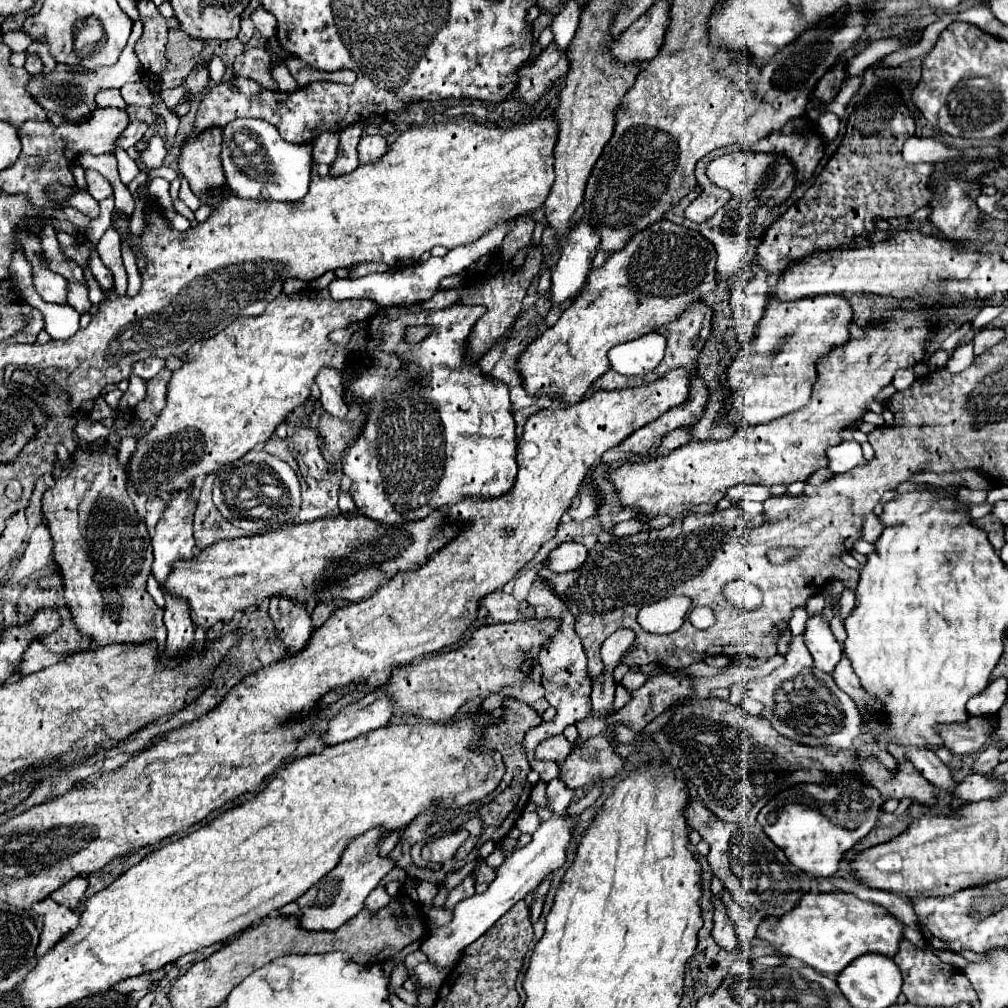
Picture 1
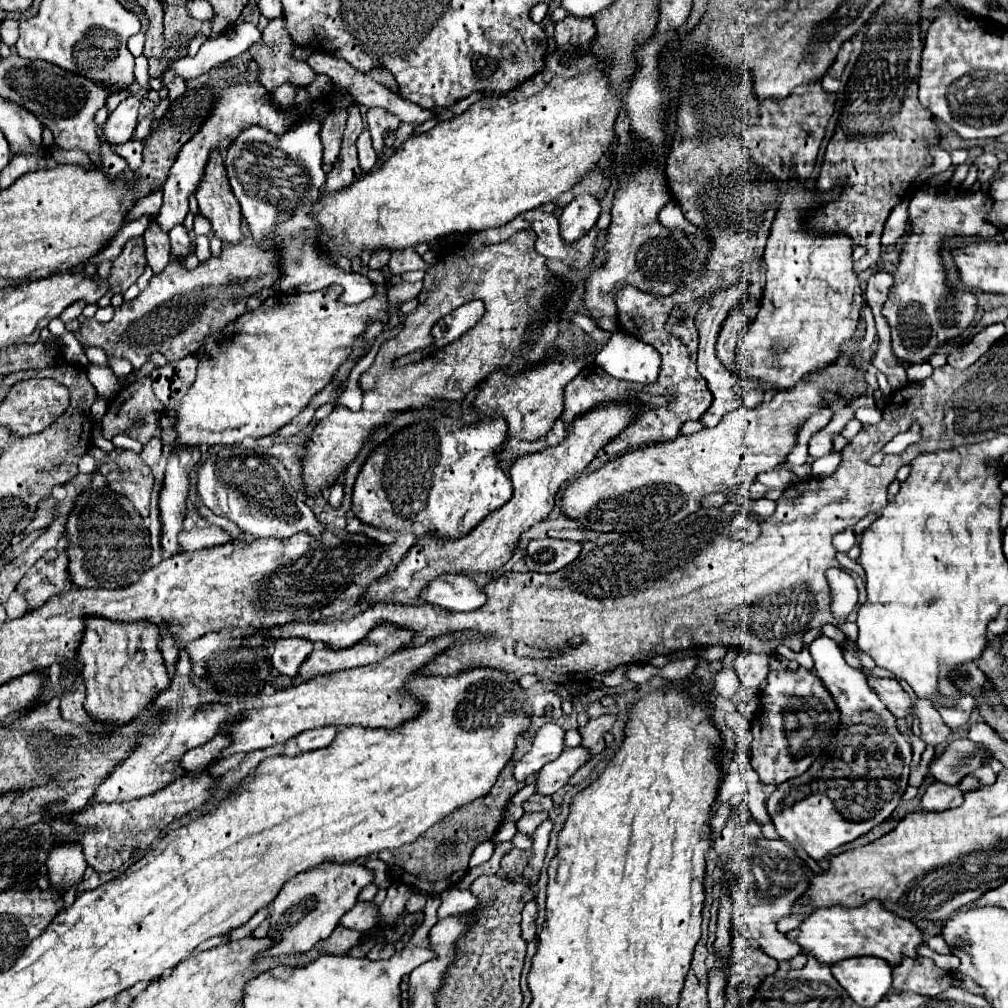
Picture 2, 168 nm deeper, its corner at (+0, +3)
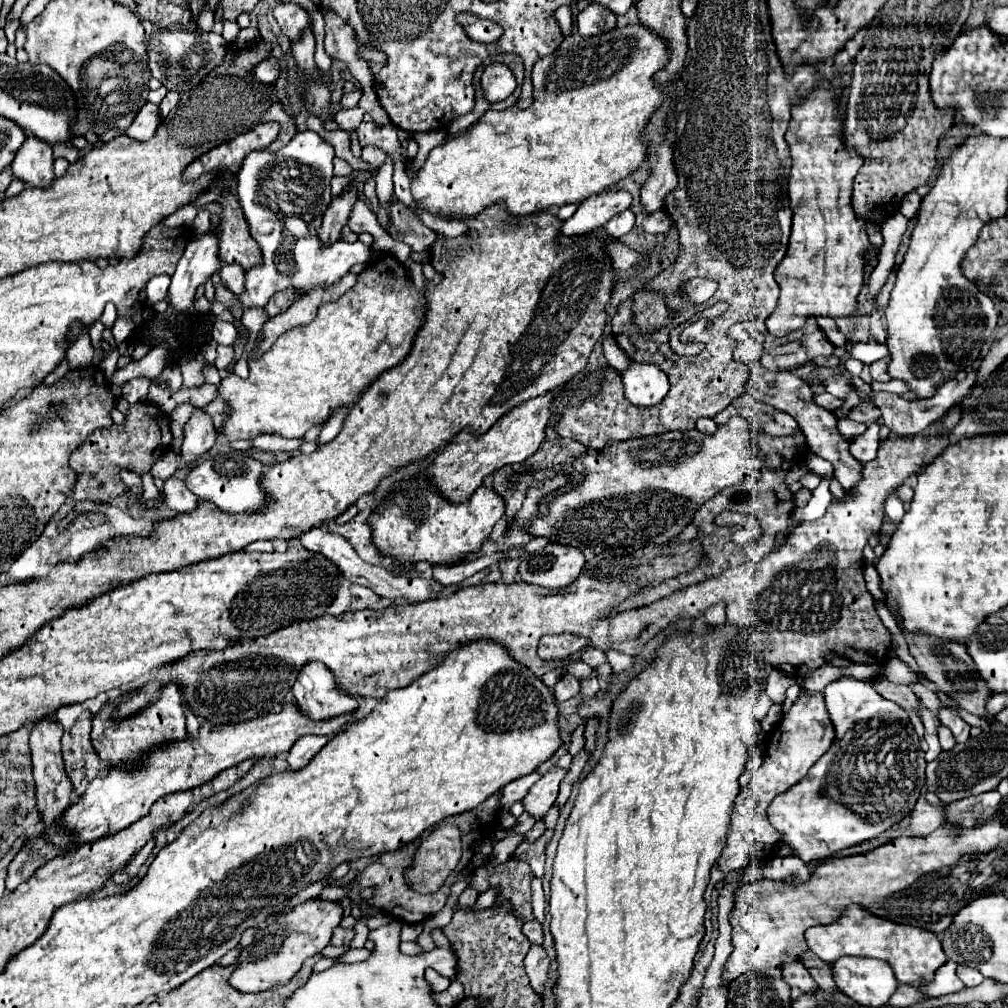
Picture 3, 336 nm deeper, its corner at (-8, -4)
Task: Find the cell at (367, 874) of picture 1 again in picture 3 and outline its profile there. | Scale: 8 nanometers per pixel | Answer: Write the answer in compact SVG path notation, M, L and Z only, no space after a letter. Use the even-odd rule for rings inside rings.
M309 899L265 929L257 929L253 943L241 947L241 953L235 961L235 971L229 977L229 985L241 993L261 993L279 985L287 985L307 957L321 953L321 949L329 945L333 929L339 925L341 917L343 907L337 901Z

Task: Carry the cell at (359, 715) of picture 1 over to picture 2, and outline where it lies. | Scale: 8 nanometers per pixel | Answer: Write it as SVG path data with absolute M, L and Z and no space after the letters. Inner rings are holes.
M325 726L325 728L317 728L317 730L307 730L307 732L301 732L297 736L297 744L303 752L309 752L309 750L319 750L319 748L325 748L333 742L333 738L337 736L339 728L337 726Z

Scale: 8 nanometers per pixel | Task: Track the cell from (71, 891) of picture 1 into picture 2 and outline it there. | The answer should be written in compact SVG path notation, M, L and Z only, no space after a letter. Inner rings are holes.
M59 844L51 850L47 858L49 882L61 890L69 890L83 880L87 862L83 858L79 844Z

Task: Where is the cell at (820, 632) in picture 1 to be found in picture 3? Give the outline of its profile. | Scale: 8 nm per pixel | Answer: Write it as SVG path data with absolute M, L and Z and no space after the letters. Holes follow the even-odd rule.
M841 677L829 683L823 695L829 719L837 725L835 741L811 773L789 787L787 793L777 795L767 809L771 825L783 835L783 843L805 863L829 859L839 849L877 837L907 817L919 799L927 765L909 713L883 699L871 683ZM877 753L877 767L885 767L883 757L889 755L887 769L877 769L877 775L873 775L867 763Z

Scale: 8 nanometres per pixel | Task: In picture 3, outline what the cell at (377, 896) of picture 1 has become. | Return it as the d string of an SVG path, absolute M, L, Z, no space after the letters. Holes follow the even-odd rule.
M337 927L333 931L333 937L331 937L331 945L349 945L349 941L353 939L353 929L343 929L343 927Z

